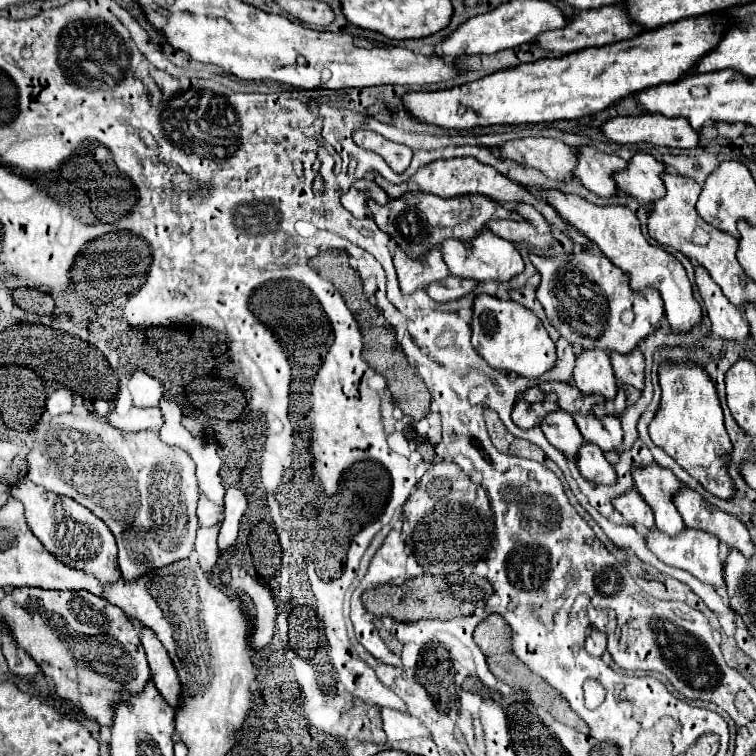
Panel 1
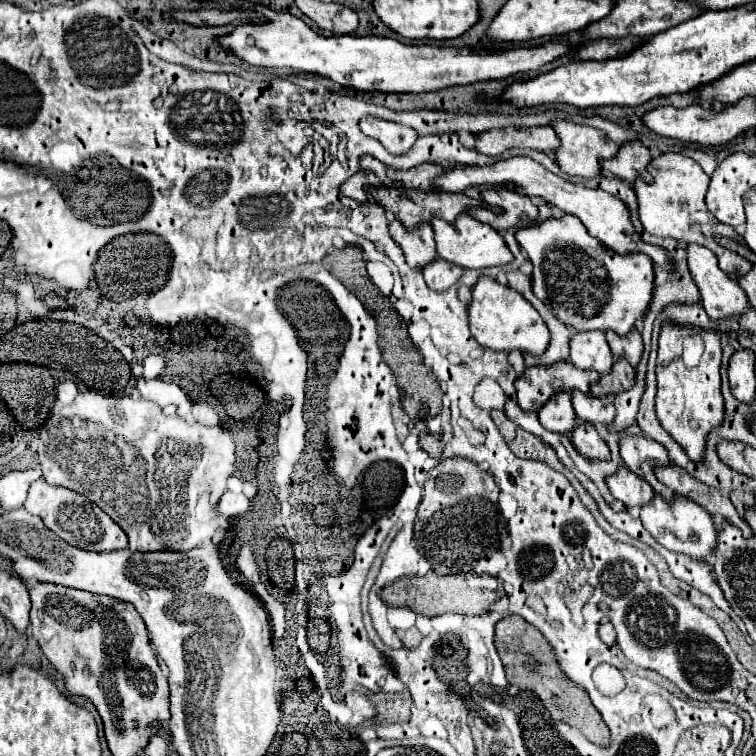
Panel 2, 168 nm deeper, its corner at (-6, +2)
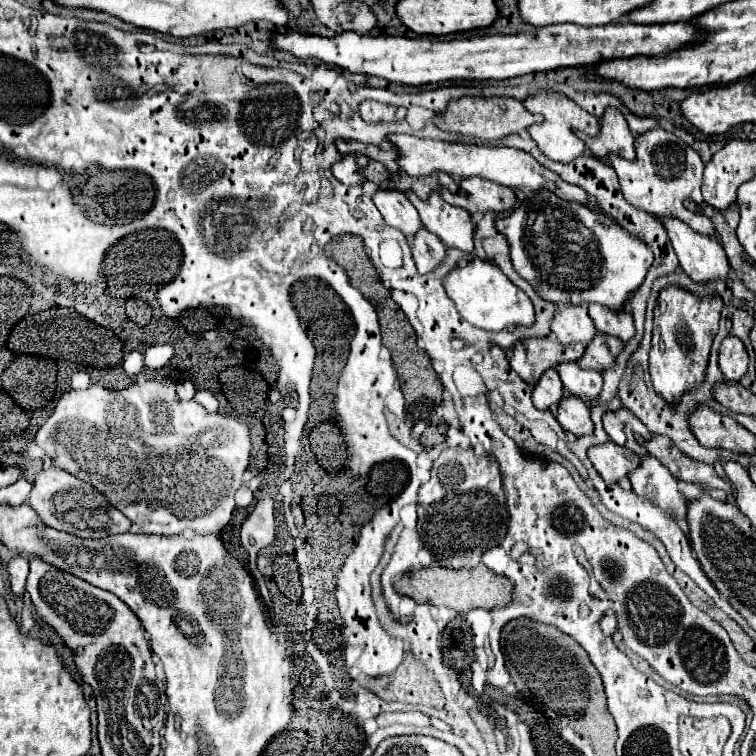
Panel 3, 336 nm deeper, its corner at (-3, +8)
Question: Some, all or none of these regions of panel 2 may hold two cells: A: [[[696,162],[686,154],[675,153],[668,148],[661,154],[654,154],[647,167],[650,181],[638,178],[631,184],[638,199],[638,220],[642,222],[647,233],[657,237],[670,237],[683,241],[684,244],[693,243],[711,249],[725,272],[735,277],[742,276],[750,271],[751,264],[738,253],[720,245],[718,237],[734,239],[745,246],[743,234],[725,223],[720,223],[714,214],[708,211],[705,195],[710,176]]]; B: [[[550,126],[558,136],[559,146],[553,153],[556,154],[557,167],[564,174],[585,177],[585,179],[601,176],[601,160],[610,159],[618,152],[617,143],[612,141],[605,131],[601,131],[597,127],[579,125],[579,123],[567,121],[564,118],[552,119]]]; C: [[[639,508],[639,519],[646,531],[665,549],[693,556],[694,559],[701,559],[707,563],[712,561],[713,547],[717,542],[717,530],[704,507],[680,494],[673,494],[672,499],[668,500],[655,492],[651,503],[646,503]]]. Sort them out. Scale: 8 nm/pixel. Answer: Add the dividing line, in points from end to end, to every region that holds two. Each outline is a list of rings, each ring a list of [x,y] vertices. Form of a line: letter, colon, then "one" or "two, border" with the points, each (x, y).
A: one
B: one
C: one

